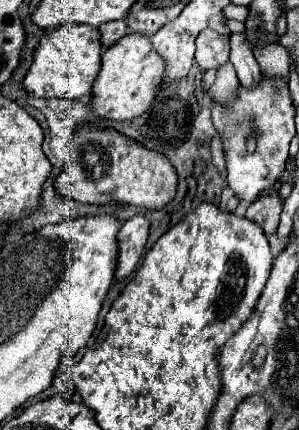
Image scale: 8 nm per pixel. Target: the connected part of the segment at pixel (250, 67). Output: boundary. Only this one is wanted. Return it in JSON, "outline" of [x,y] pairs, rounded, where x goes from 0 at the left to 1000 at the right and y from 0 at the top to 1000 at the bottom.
{"outline":[[[769,79],[769,107],[776,107],[769,144],[789,158],[803,195],[816,205],[863,200],[863,191],[876,181],[876,167],[870,167],[870,153],[856,144],[843,116],[829,116],[829,107],[816,107],[816,98],[803,98],[803,79]]]}

